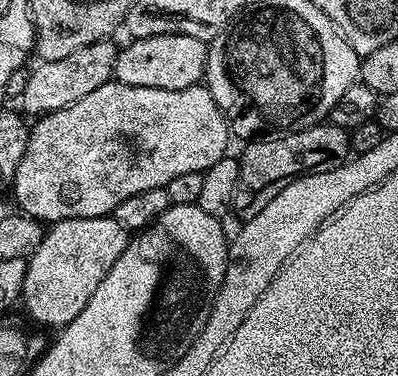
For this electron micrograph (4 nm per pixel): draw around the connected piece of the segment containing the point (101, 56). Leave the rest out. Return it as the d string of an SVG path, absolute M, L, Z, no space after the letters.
M110 39L98 40L89 46L81 46L81 50L73 50L73 54L65 54L65 58L36 63L36 68L32 67L27 74L21 97L22 111L31 118L47 116L77 102L77 98L85 98L85 94L97 90L97 86L108 83L115 70L117 55L117 48L111 43Z

